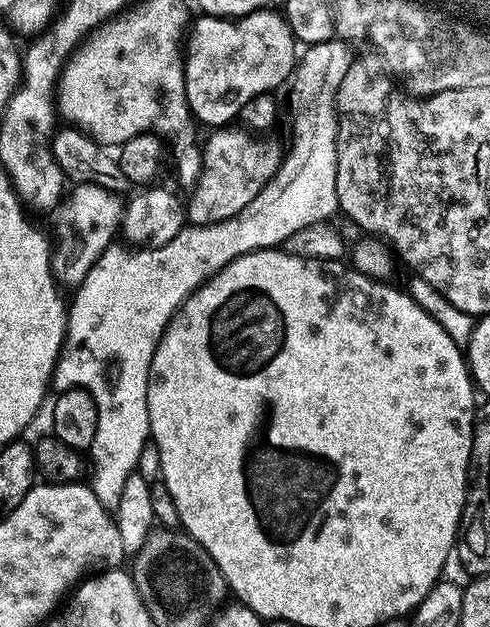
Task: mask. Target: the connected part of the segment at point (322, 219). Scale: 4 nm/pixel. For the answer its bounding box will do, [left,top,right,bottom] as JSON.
[53,40,353,512]

